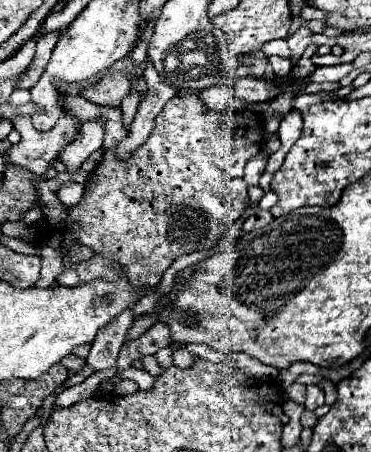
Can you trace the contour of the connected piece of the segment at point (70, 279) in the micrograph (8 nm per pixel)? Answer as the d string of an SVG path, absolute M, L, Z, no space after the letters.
M73 268L61 272L61 274L57 276L57 280L59 280L59 284L65 286L65 288L73 288L73 286L79 286L79 284L81 284L81 280L79 280L79 276L77 276L77 272L75 272Z

